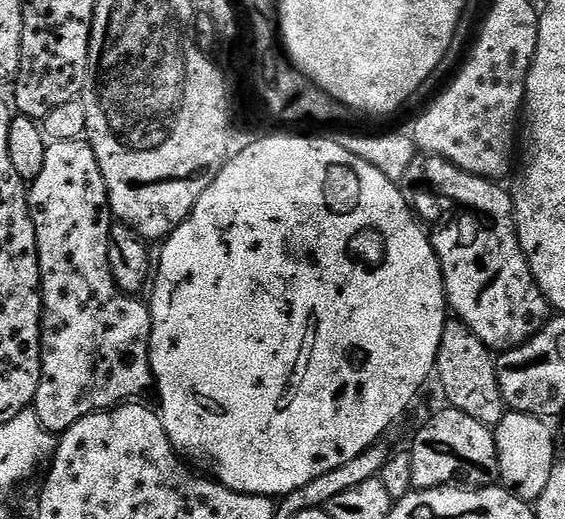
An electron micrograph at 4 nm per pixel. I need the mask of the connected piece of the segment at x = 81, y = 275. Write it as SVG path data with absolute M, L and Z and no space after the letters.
M74 139L48 142L45 165L29 183L31 219L37 233L39 272L43 289L41 381L33 409L49 433L62 433L96 411L109 411L152 386L151 308L142 298L120 291L109 265L113 216L97 157L90 143Z

